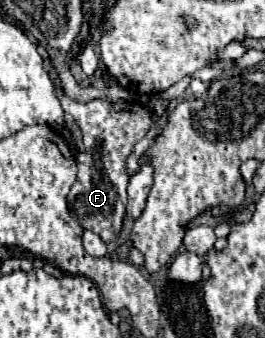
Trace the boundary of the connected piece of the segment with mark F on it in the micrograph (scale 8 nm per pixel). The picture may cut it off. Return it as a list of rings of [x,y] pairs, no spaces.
[[[63,95],[60,98],[62,109],[74,117],[82,131],[84,151],[78,153],[78,177],[72,185],[66,201],[72,217],[84,227],[102,237],[102,241],[110,243],[122,229],[122,221],[126,215],[126,185],[128,185],[128,169],[126,159],[132,153],[134,145],[146,135],[152,123],[152,113],[148,107],[130,101],[110,103],[104,99],[92,99],[86,103],[78,103]]]

